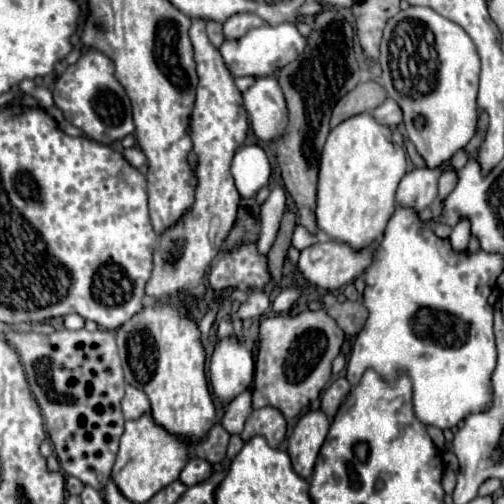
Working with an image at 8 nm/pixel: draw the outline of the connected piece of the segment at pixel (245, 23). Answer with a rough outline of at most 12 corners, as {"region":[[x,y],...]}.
{"region":[[253,12],[233,14],[225,24],[225,38],[241,38],[249,28],[265,22]]}

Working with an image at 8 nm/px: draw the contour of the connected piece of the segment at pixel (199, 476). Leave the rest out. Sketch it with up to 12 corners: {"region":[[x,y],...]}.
{"region":[[193,458],[181,470],[179,482],[199,484],[211,476],[211,464]]}

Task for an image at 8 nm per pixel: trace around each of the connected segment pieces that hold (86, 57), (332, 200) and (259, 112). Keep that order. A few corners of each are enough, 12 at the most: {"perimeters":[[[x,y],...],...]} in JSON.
{"perimeters":[[[89,48],[57,78],[67,122],[101,144],[135,130],[113,60]],[[367,112],[329,132],[319,228],[357,250],[395,212],[405,150]],[[273,76],[243,92],[259,140],[285,134],[289,112]]]}

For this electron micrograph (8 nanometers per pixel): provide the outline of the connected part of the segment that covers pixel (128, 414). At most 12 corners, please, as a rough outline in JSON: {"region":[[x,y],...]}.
{"region":[[127,384],[123,416],[143,416],[151,404],[143,390]]}

